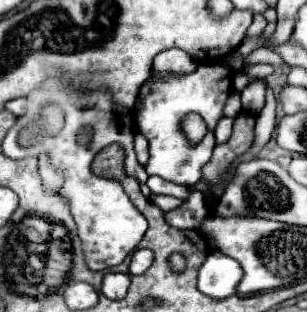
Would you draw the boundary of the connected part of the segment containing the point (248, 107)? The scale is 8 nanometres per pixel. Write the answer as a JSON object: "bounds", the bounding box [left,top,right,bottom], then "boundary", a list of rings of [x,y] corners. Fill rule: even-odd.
{"bounds":[242,80,266,116],"boundary":[[[254,80],[250,82],[244,90],[242,90],[242,106],[246,112],[258,116],[260,110],[264,108],[264,94],[266,94],[266,84],[262,80]]]}

